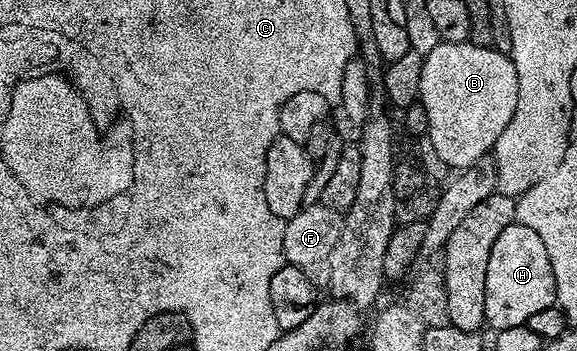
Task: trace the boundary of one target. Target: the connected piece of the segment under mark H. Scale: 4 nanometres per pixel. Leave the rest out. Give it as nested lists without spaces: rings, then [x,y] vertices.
[[[512,222],[498,233],[494,249],[490,249],[490,265],[486,265],[486,317],[485,324],[493,332],[514,329],[528,324],[534,313],[556,303],[556,282],[550,269],[550,257],[546,257],[546,245],[542,245],[534,229]]]

